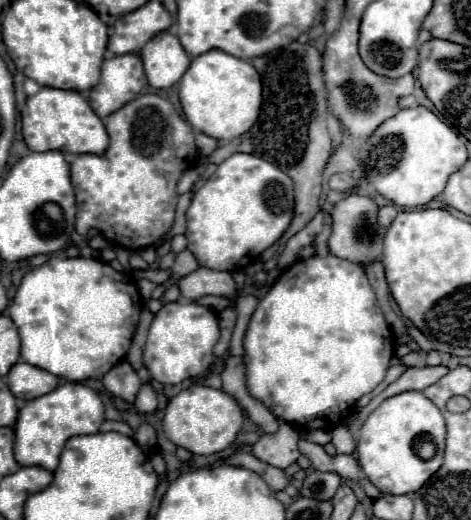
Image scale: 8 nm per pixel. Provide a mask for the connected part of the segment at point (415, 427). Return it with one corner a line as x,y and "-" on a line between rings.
402,392
384,400
358,432
358,462
366,478
384,494
410,494
440,468
446,424
440,410
422,392

